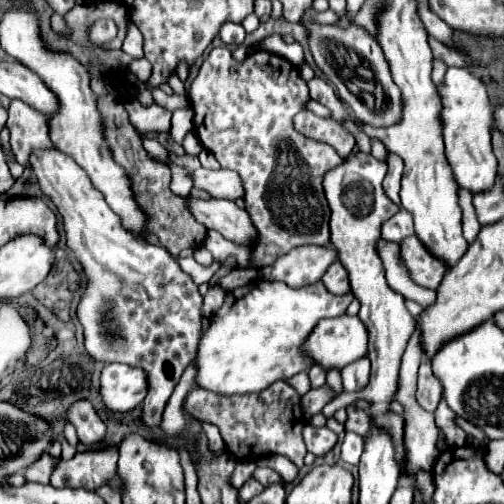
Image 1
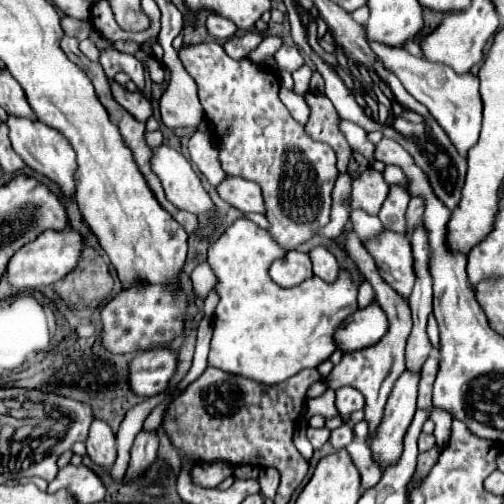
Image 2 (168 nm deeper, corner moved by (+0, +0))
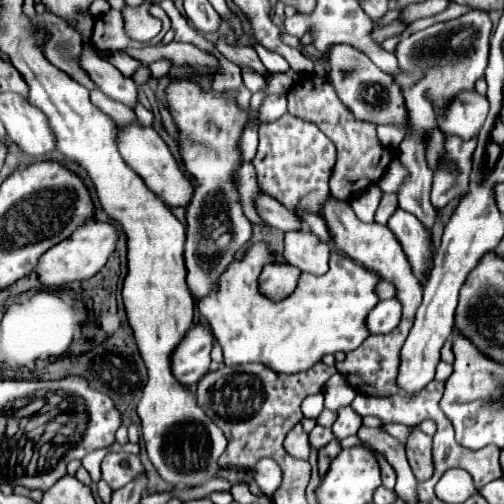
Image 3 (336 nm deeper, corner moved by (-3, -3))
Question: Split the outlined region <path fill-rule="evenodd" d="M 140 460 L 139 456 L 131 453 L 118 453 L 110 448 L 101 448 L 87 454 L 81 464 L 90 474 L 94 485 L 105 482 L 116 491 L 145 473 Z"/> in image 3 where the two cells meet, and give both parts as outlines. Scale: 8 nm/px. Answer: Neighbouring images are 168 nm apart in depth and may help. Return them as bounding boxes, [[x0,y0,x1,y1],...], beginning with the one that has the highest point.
[[81,448,110,485],[101,449,145,491]]

